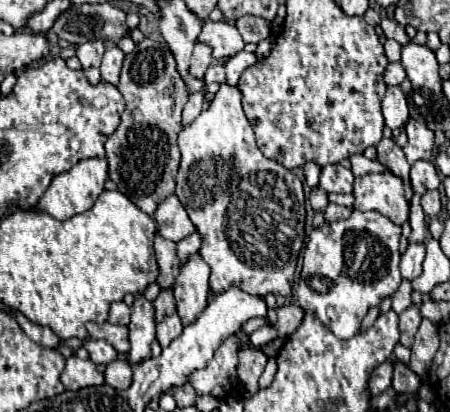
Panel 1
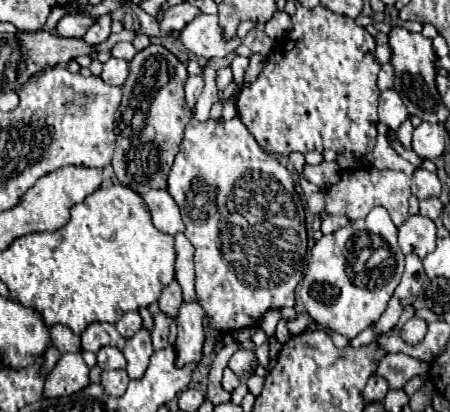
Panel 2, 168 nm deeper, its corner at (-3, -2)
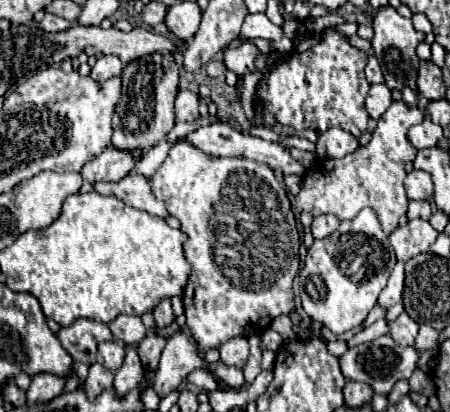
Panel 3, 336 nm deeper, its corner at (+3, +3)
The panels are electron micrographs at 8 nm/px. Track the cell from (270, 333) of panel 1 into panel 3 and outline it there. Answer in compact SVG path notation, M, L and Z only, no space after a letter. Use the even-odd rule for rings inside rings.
M234 337L220 347L220 359L226 365L234 365L242 369L246 357L248 357L248 341L244 337Z

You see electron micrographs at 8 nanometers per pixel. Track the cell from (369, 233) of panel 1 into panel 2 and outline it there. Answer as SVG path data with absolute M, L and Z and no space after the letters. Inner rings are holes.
M380 206L366 218L322 236L310 252L308 270L300 286L300 298L310 318L348 340L372 326L384 314L404 272L404 254L396 238L398 228L392 224L386 208Z

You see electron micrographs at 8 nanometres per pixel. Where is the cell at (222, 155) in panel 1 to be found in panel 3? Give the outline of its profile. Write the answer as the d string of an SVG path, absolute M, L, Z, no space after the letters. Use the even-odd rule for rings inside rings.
M178 141L170 147L170 153L166 157L166 161L160 165L160 169L156 171L156 175L150 179L150 187L152 193L162 199L166 203L166 209L170 215L174 215L180 225L182 231L186 233L186 241L184 241L184 257L188 259L188 263L192 265L190 271L190 279L188 285L184 289L184 315L186 315L186 325L194 337L194 341L198 343L200 349L208 351L210 347L218 349L224 341L232 339L232 337L250 337L250 335L260 335L268 329L270 321L282 313L290 313L294 309L294 293L292 293L292 281L298 275L300 269L300 259L298 259L298 247L300 247L300 237L298 237L298 227L296 227L296 219L294 213L290 209L290 201L286 195L284 185L278 181L278 177L274 175L274 171L266 165L266 163L258 163L254 159L246 159L246 157L212 157L206 155L204 151L200 151L198 147L194 147L188 141Z

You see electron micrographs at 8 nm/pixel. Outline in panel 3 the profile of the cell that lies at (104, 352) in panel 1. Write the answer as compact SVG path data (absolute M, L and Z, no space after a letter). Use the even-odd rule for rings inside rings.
M106 341L98 347L98 361L108 367L110 371L116 371L124 361L124 345L120 341Z

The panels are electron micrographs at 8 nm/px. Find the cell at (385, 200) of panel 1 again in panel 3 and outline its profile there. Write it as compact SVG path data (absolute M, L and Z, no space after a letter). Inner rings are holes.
M394 101L392 107L378 119L372 133L372 141L366 147L358 147L344 159L324 159L308 169L302 191L296 197L296 207L308 211L314 217L332 213L338 219L354 219L364 207L372 207L378 213L384 233L392 233L398 227L398 219L406 213L408 197L404 191L404 163L414 161L417 150L410 145L407 133L414 123L424 119L420 109L408 109L404 101Z

